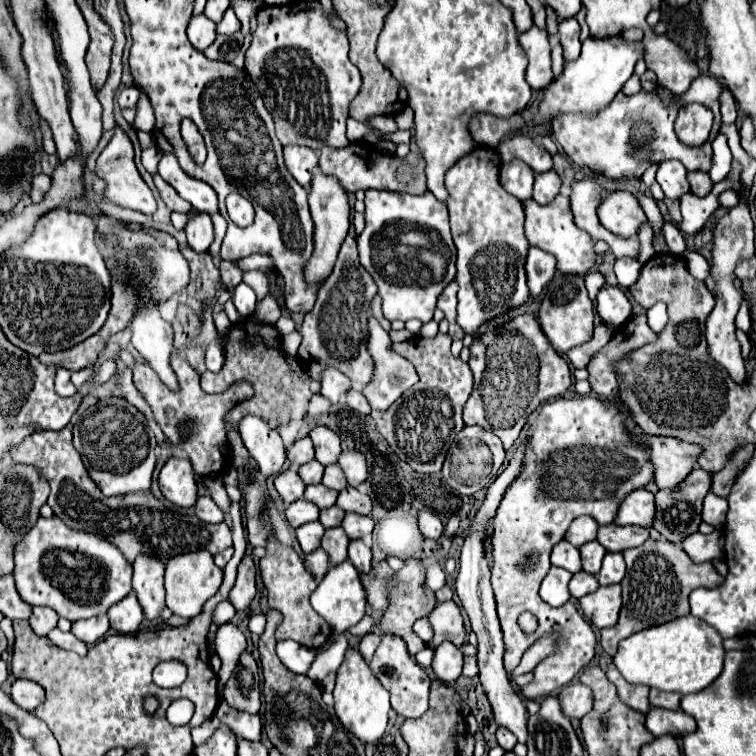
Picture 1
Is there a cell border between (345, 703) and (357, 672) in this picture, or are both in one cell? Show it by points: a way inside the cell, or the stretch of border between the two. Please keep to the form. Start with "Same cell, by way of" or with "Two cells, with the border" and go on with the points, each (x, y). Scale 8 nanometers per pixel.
Same cell, by way of (353, 688)

